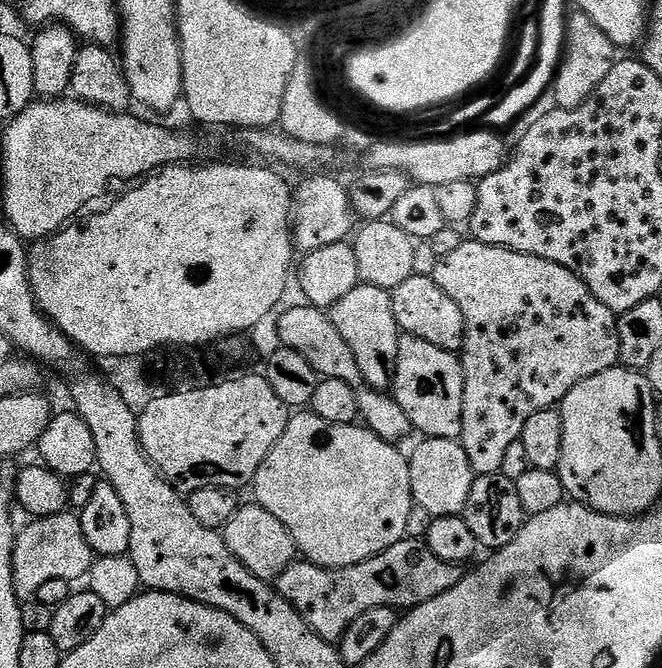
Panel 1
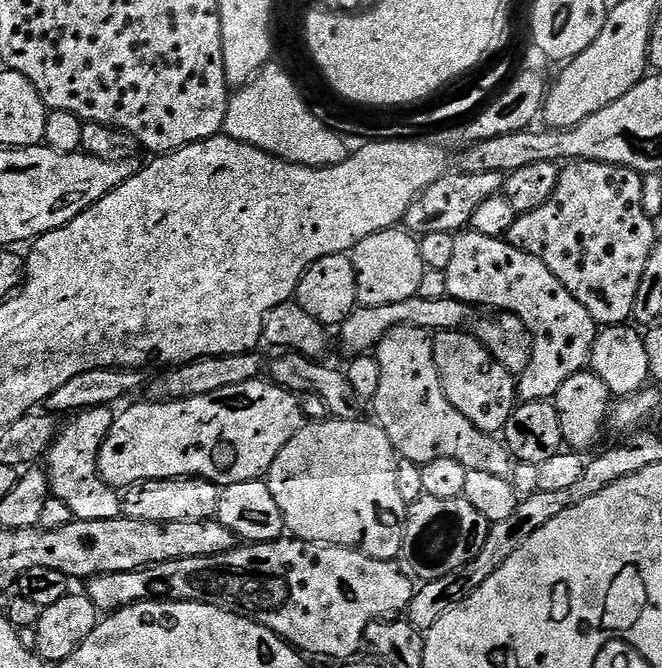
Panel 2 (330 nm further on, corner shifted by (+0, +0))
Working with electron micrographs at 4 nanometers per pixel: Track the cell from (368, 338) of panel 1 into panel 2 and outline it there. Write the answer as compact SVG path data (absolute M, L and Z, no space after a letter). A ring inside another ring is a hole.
M395 328L380 339L374 349L378 362L378 370L382 370L382 382L378 382L378 394L374 394L370 407L376 411L375 423L384 429L390 438L392 449L400 460L409 460L415 464L429 464L434 458L454 458L454 462L462 462L469 472L482 470L482 474L498 474L511 477L513 459L503 439L491 432L478 430L470 418L465 418L459 410L454 410L442 390L442 382L438 378L438 366L434 362L432 336L421 328Z

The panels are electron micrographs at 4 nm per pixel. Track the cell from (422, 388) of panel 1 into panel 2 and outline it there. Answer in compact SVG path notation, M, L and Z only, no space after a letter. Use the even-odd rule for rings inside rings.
M453 330L438 332L432 336L434 362L438 366L438 378L442 382L442 390L454 406L465 418L470 418L474 426L483 432L503 433L510 414L518 403L518 380L513 376L482 342L478 342L471 331Z

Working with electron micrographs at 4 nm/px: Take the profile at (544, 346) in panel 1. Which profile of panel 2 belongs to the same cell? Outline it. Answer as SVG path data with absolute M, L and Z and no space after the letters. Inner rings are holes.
M464 230L454 235L454 258L444 273L448 295L455 300L481 304L484 310L513 312L532 332L532 361L518 378L521 401L551 401L569 378L589 367L598 331L596 319L534 254L518 250L507 239Z

